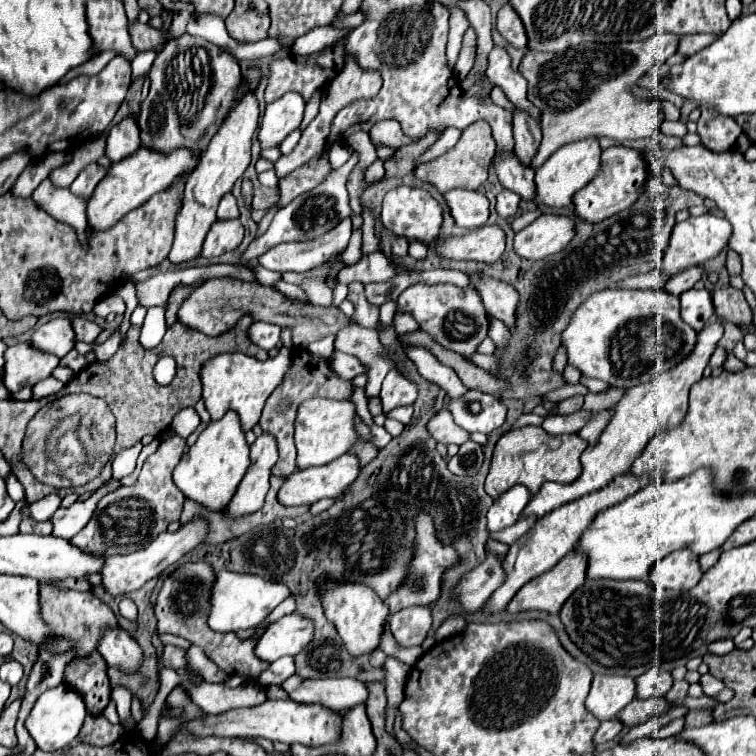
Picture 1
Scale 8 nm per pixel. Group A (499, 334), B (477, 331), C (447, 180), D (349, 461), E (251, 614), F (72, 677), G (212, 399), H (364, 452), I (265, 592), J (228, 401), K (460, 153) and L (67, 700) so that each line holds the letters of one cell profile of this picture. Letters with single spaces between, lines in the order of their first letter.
A
B
C K
D
E I
F
G J
H
L

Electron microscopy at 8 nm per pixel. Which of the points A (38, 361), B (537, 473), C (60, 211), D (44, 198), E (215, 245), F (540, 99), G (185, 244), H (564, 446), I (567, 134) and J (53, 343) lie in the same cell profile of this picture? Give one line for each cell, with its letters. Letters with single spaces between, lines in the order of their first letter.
A
B H
C D
E
F I
G
J

